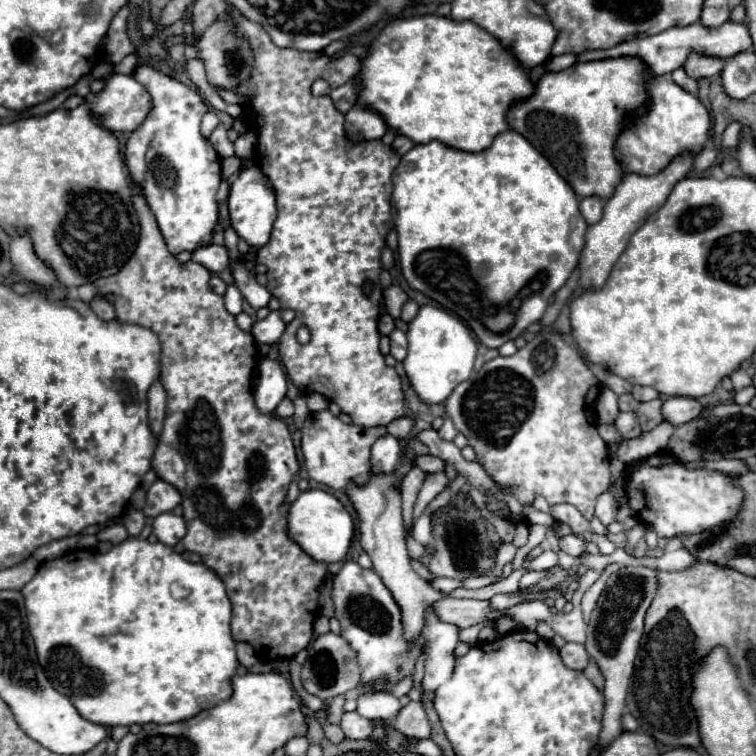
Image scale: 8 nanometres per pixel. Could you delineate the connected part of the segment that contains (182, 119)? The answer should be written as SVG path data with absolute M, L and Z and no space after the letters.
M139 65L133 77L149 91L153 105L145 121L125 143L129 177L155 215L169 251L173 255L195 251L199 245L211 243L213 227L217 223L215 193L221 183L221 161L217 151L199 131L201 119L209 107L201 93L149 65Z

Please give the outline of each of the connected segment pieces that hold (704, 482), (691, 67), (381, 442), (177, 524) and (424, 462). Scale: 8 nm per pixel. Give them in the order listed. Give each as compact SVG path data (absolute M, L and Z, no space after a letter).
M657 453L633 465L629 469L627 495L639 519L649 523L659 537L681 537L713 529L731 521L743 501L743 491L727 475L705 469L689 471L669 453Z
M689 53L687 61L685 61L685 71L687 75L691 75L693 79L699 79L699 77L711 77L711 75L717 75L721 69L723 69L725 61L719 59L719 57L709 57L709 55L701 55L701 53Z
M379 437L373 445L371 445L371 469L375 473L389 473L399 465L399 457L401 457L401 443L391 437Z
M161 513L153 521L153 533L161 543L173 547L187 533L187 525L185 525L185 519L179 515Z
M431 455L421 457L421 461L415 461L415 465L421 467L421 471L425 473L439 473L445 469L445 463L439 457L431 457Z

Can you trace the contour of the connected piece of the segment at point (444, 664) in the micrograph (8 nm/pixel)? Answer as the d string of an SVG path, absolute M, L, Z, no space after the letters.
M429 607L421 641L427 645L427 661L425 661L423 691L421 691L423 695L435 691L445 681L449 681L455 665L453 649L459 643L459 627L439 621Z

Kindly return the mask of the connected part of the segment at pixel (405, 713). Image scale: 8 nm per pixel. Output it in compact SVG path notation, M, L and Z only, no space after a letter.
M407 705L401 709L401 713L397 715L397 721L393 723L395 731L403 733L405 737L417 737L417 739L425 739L431 735L431 727L427 721L427 715L423 711L423 707L419 711L415 711L413 707L407 709Z

